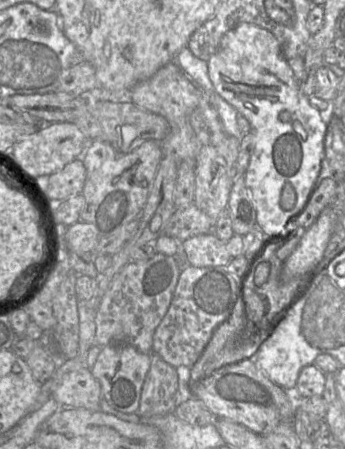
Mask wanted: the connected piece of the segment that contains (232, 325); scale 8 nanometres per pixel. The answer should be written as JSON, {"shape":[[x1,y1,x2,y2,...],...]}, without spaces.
{"shape":[[241,293,233,306,230,316,215,329,201,356,189,369,191,385,205,379,216,370,226,365,237,363,243,359,248,359,256,353,261,343,269,335,270,330,259,330,253,335,247,336,244,331,245,324,245,303]]}

